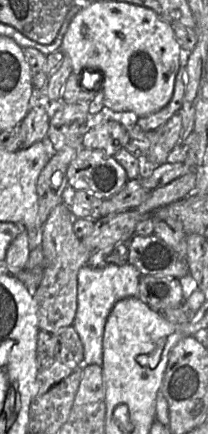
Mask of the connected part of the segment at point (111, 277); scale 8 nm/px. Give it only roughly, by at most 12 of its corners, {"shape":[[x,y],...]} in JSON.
{"shape":[[129,263],[79,270],[72,326],[84,365],[102,366],[103,335],[116,302],[137,296]]}

